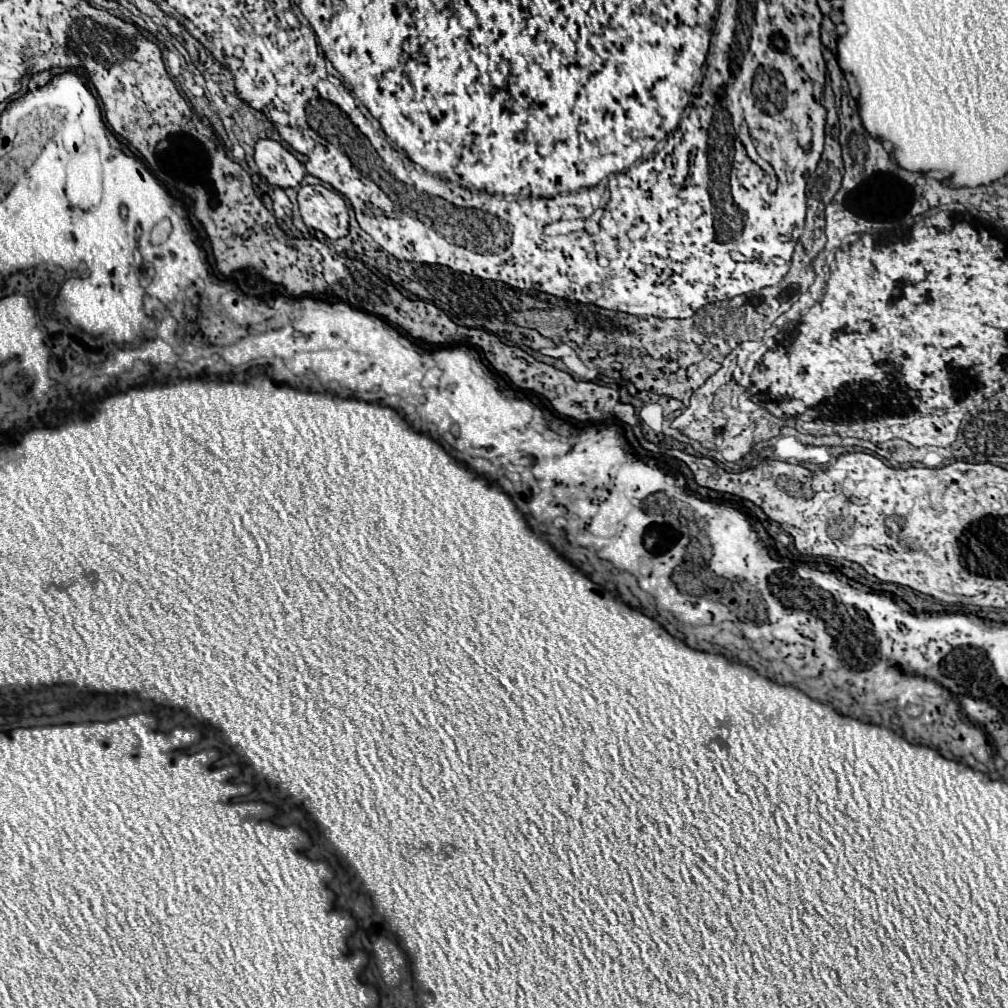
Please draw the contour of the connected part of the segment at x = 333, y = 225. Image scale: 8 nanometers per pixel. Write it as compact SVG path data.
M321 184L301 186L297 202L301 218L309 228L323 232L331 240L349 234L349 212L337 192Z

